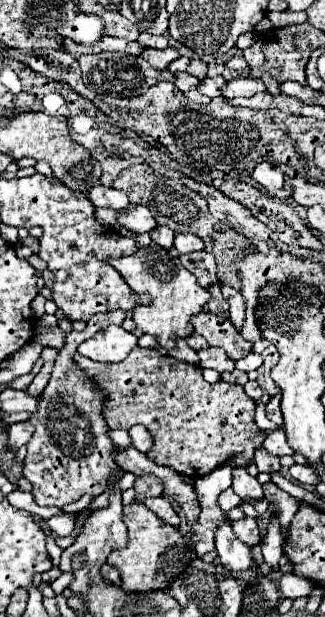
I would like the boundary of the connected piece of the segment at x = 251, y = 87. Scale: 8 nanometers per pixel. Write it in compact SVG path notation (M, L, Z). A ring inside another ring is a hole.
M237 78L237 80L229 80L227 86L223 88L223 94L227 98L237 98L237 96L253 96L257 92L263 92L265 84L261 78Z

